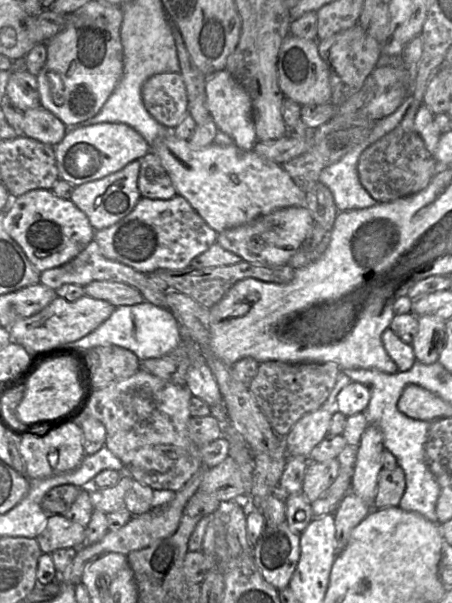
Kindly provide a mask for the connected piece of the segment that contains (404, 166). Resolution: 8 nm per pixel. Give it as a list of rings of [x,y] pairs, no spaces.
[[[411,106],[395,129],[375,141],[360,155],[357,165],[360,183],[378,203],[420,192],[435,174],[436,160],[414,129],[416,111],[416,107]]]

